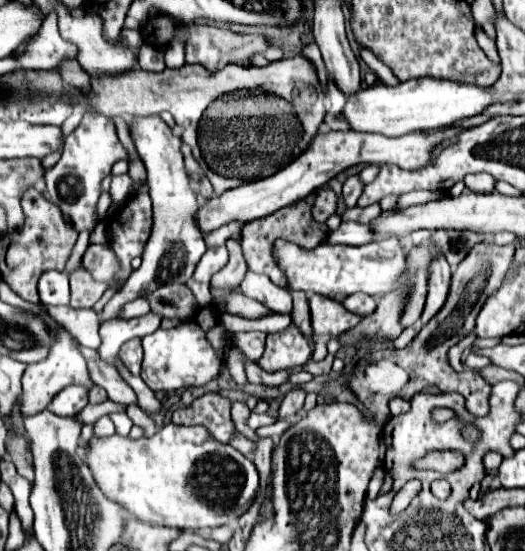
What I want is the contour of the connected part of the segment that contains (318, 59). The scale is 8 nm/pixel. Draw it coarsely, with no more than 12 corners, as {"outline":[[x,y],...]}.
{"outline":[[316,43],[302,47],[302,55],[316,65],[318,77],[324,85],[328,71],[324,67]]}

